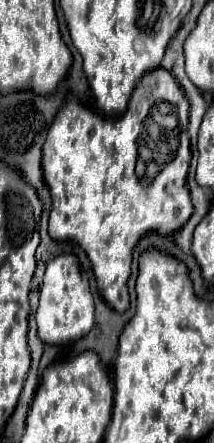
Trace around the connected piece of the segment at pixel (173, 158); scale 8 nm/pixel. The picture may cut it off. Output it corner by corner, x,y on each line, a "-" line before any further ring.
156,68
142,76
140,84
130,96
130,104
124,114
114,114
106,118
102,114
90,112
74,98
68,98
48,130
42,156
42,174
52,196
52,210
48,220
50,236
54,240
72,238
80,244
80,248
88,254
92,262
102,298
116,312
126,312
130,308
128,278
132,252
140,238
150,230
156,230
158,222
160,236
170,236
178,232
192,214
190,192
186,186
192,154
186,128
188,100
174,76
164,68

